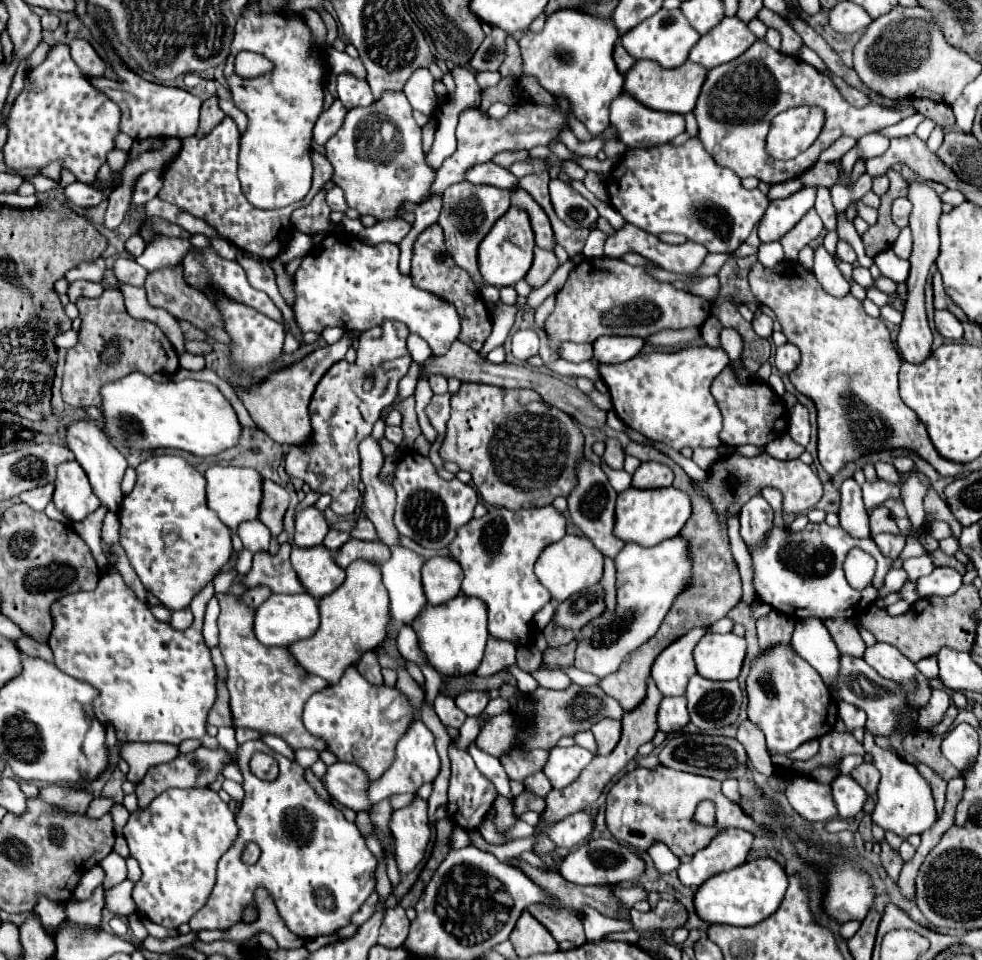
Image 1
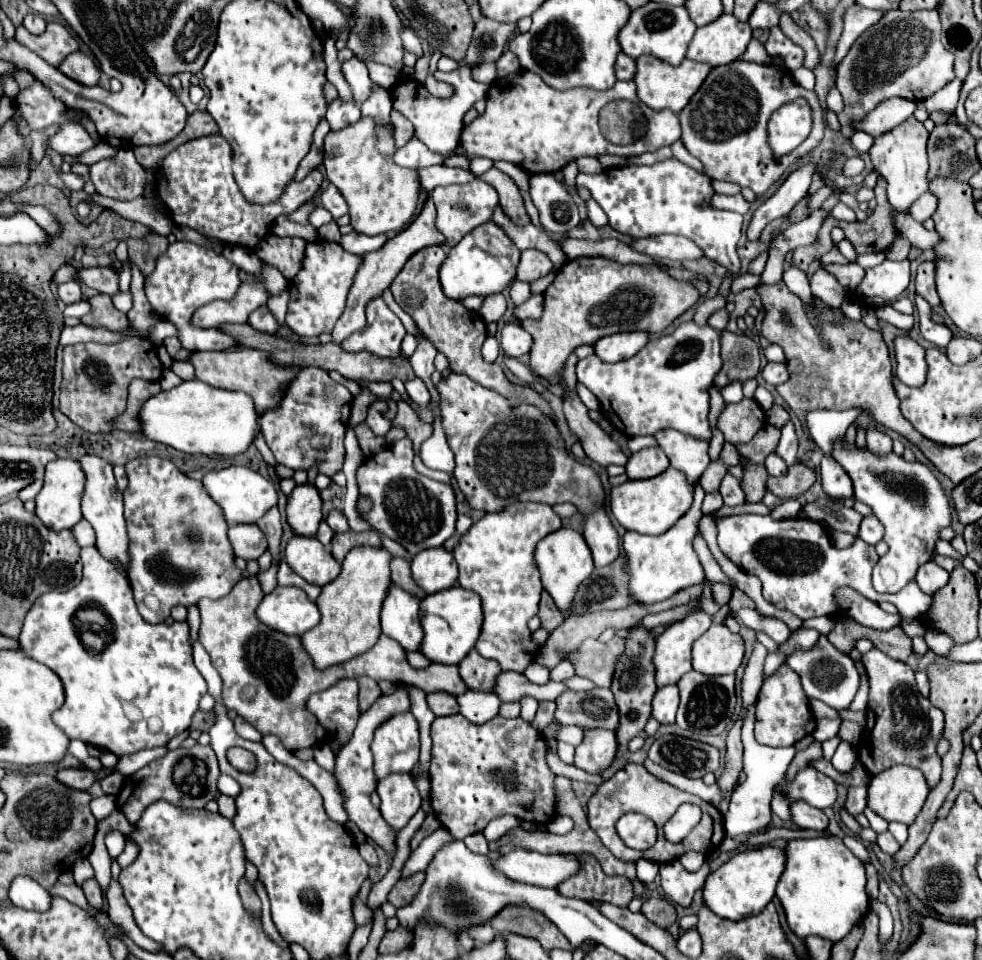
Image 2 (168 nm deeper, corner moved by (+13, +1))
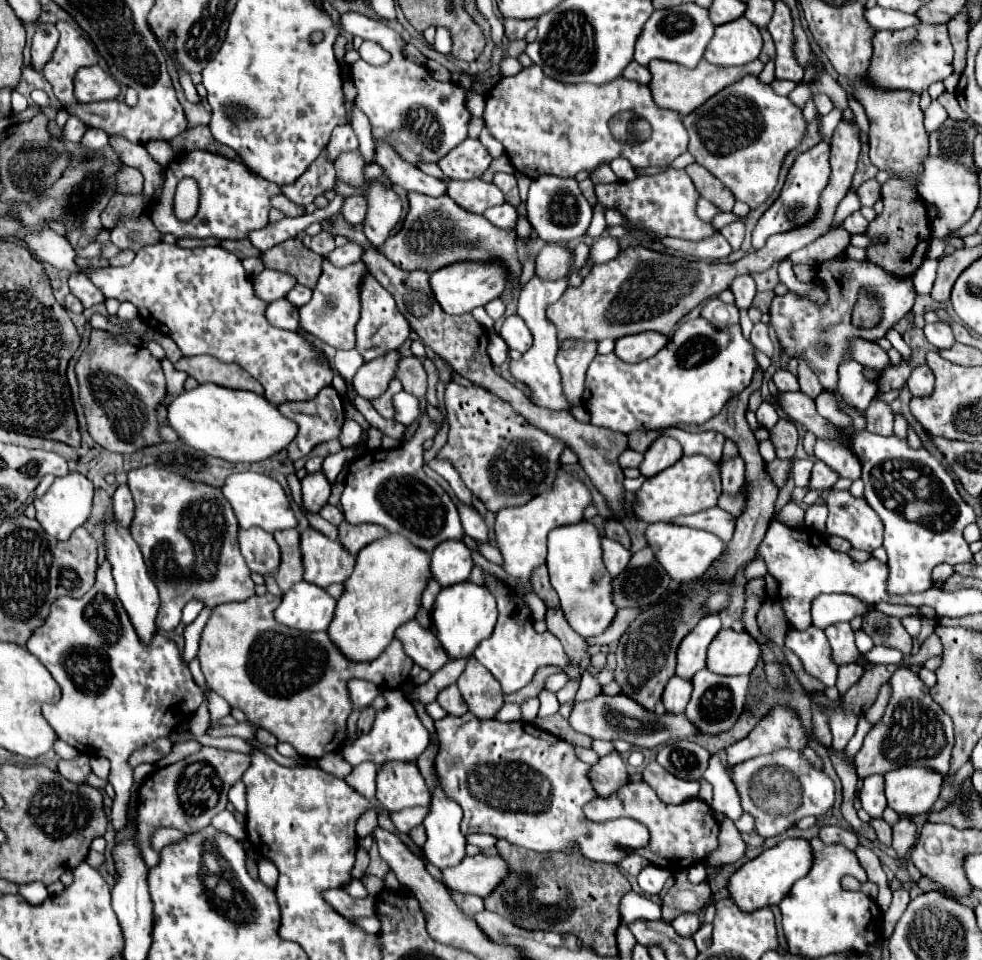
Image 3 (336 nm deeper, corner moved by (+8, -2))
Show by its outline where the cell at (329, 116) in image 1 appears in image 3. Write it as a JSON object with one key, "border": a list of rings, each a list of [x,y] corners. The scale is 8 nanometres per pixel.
{"border":[[[323,153],[309,165],[309,169],[293,183],[293,185],[283,185],[283,195],[287,195],[291,201],[299,205],[311,205],[317,195],[321,195],[327,189],[335,187],[335,169],[333,163],[329,163],[329,157]]]}

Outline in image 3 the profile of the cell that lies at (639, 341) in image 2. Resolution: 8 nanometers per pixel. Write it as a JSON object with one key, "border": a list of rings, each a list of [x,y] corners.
{"border":[[[637,333],[617,339],[613,353],[625,363],[639,363],[653,357],[665,343],[667,337],[661,333]]]}

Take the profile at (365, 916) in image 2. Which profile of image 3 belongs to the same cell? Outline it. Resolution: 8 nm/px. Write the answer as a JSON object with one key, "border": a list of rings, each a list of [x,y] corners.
{"border":[[[329,889],[329,891],[323,893],[323,897],[343,917],[361,919],[361,917],[375,915],[375,897],[373,895],[369,895],[367,899],[353,899],[343,889]]]}

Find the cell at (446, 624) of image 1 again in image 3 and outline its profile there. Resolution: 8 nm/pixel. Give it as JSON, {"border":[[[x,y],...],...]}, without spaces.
{"border":[[[471,581],[455,583],[439,591],[431,611],[431,621],[437,639],[441,641],[443,649],[449,653],[449,659],[471,657],[473,649],[477,649],[477,645],[483,639],[487,639],[495,629],[497,603],[495,597],[489,593],[489,589],[483,585],[475,585]]]}

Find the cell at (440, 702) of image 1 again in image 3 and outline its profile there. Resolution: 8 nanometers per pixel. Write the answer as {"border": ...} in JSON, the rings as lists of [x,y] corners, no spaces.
{"border":[[[449,685],[445,687],[439,695],[437,695],[437,703],[449,713],[449,715],[465,715],[467,713],[467,705],[457,689],[457,685]]]}

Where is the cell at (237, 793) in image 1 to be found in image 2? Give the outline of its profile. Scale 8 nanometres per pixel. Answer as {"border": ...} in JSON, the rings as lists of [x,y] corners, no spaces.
{"border":[[[220,794],[217,798],[219,813],[228,819],[232,819],[236,814],[235,799],[231,796]]]}

